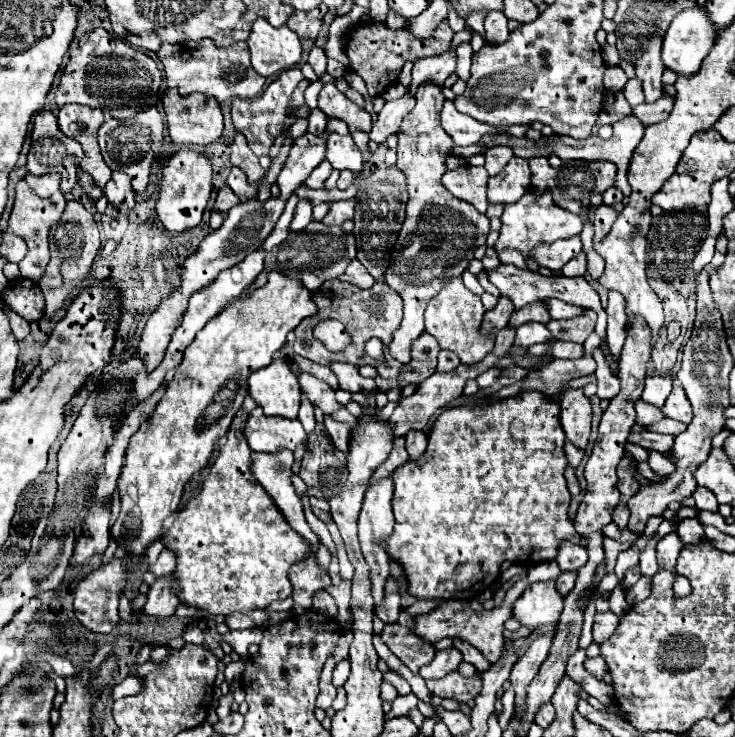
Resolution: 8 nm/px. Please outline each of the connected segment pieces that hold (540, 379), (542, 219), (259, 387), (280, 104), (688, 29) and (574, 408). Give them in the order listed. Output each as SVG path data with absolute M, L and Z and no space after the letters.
M597 333L589 335L589 339L583 343L585 355L575 361L565 361L565 359L553 359L551 363L543 365L541 369L531 369L527 377L523 379L521 391L539 391L543 393L545 399L555 397L555 389L561 389L567 381L575 377L583 377L595 371L595 361L591 357L593 349L601 345L601 337Z
M527 191L517 203L505 205L505 211L501 215L501 223L503 225L501 225L497 249L503 249L503 247L519 249L525 255L525 261L531 271L537 271L537 263L533 259L529 259L529 251L537 243L553 243L563 237L573 237L573 235L579 235L583 229L581 217L557 207L551 199L551 193L543 193L539 199L535 199L535 191Z
M275 359L271 365L255 371L249 377L249 395L267 415L285 419L297 417L301 389L297 375L285 359Z
M299 67L287 69L287 71L279 73L279 77L257 99L233 99L233 103L231 103L233 125L235 125L237 131L241 131L245 135L253 153L267 155L275 137L281 135L283 121L289 115L289 101L291 101L293 89L299 85L301 79L303 79L303 73L301 73Z
M695 5L691 9L681 11L673 19L673 23L667 29L665 39L663 39L661 61L663 61L665 69L671 69L675 75L679 75L679 77L691 77L691 75L695 75L699 71L699 65L707 57L707 53L711 51L713 41L715 41L715 35L713 35L713 25L711 25L711 21L707 17L707 9Z
M567 387L561 393L559 407L561 407L559 421L567 439L579 449L585 449L591 435L591 403L585 397L583 389Z

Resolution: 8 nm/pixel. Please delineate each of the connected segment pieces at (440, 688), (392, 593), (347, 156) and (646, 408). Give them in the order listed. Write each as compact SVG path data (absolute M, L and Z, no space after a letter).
M453 671L443 679L426 680L426 685L433 695L451 697L451 699L457 699L459 703L467 703L469 699L475 699L479 695L481 677L473 675L473 677L465 679L457 671Z
M393 579L387 581L385 585L385 595L383 595L383 605L375 605L375 615L383 621L383 623L397 623L401 605L399 605L401 597L397 591L397 583Z
M331 133L327 137L327 161L333 165L333 169L339 169L339 171L349 169L355 175L359 175L363 169L361 151L357 149L351 135Z
M637 399L637 411L639 411L639 423L643 423L643 425L651 425L651 423L663 419L663 413L657 407L645 403L643 399Z

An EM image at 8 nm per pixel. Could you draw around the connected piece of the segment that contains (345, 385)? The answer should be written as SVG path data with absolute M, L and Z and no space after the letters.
M335 361L335 363L331 363L329 367L331 367L331 371L337 375L339 387L341 387L343 391L349 391L349 393L367 393L367 391L373 391L373 389L375 389L375 381L361 377L357 365L337 363L337 361Z

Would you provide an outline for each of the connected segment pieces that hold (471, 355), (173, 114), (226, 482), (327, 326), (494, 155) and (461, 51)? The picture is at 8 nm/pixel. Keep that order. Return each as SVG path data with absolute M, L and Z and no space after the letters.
M455 277L429 301L425 311L425 325L427 325L427 333L431 333L439 341L441 349L449 349L461 359L461 363L473 365L483 361L483 357L491 353L491 349L495 347L495 335L493 333L487 335L481 331L483 315L485 309L481 297L471 293L463 285L461 277Z
M165 89L163 97L163 109L167 119L167 131L175 145L209 145L217 141L223 133L223 115L219 109L219 103L215 99L205 99L199 93L179 95L177 89Z
M239 409L229 427L227 443L219 449L219 455L215 463L211 465L201 491L193 499L187 501L185 509L177 511L171 531L161 539L163 545L177 555L177 567L173 575L177 579L179 601L189 607L205 609L211 615L223 615L223 617L227 617L233 611L247 613L253 609L265 609L269 603L277 599L287 599L291 595L287 569L293 563L301 561L309 551L309 545L305 545L305 539L299 537L289 527L285 517L275 507L273 499L253 479L249 471L251 449L243 435L245 421L247 421L247 413Z
M333 319L315 325L315 339L321 341L327 349L333 349L333 353L343 351L345 345L351 343L351 337L347 337L347 329Z
M495 146L490 148L485 154L485 165L490 177L499 174L513 157L513 151L507 146Z
M461 43L457 47L457 77L467 81L471 77L471 57L473 57L473 51L471 51L471 45L469 43Z

